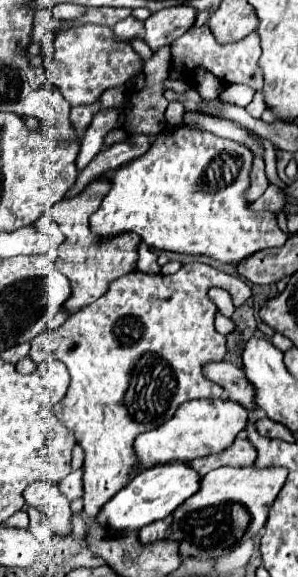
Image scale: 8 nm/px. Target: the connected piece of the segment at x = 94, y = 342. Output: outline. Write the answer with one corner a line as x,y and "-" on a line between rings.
185,264
175,274
145,274
145,272
131,272
123,278
111,282
109,290
97,298
93,304
83,306
71,314
63,326
57,330
45,330
31,340
29,356
39,364
45,356
61,360
69,374
71,384
69,390
55,406
55,416
67,430
71,430
77,438
77,444
85,452
83,460
83,500
85,512
89,516
97,516
105,502
113,494
117,494
135,466
133,456
133,440
137,434
147,432
151,428
161,426
167,422
179,404
193,400
193,398
221,398
221,386
209,382
201,374
201,366
209,362
221,361
227,354
225,338
215,330
215,304
207,296
209,286
225,286
235,300
235,306
245,304
251,296
251,288
239,280
237,276
229,276
219,272
207,264

